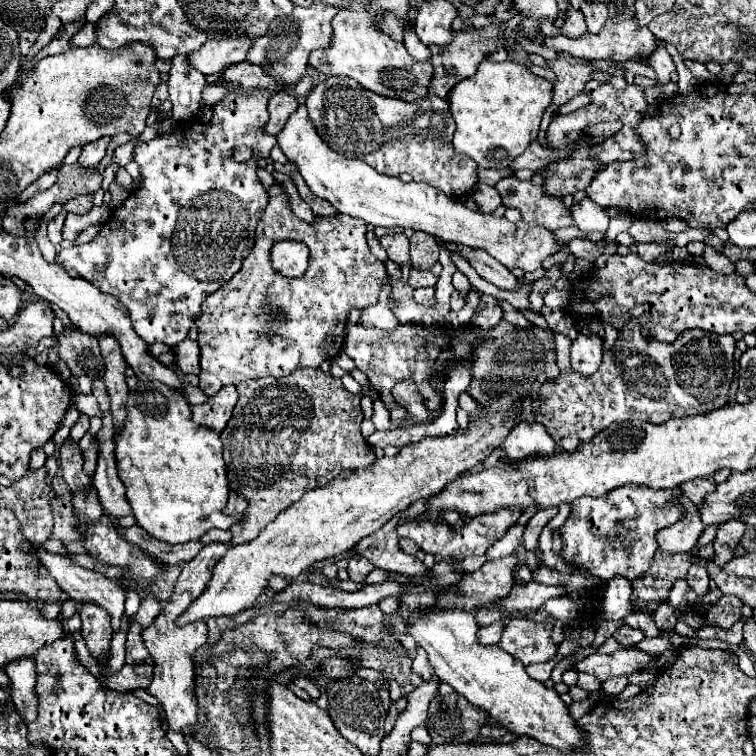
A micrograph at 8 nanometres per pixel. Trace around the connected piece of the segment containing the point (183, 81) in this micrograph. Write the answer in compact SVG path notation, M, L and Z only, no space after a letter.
M175 56L171 60L167 86L169 100L173 102L171 118L177 122L193 120L201 108L201 92L207 86L205 76L187 64L187 56Z

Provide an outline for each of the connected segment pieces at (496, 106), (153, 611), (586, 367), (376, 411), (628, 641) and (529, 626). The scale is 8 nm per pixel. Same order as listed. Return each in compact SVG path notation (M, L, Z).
M483 60L477 66L477 72L471 78L459 82L449 94L451 114L457 124L453 148L455 152L471 156L483 168L507 168L519 154L525 152L525 146L529 146L537 138L543 112L551 102L553 102L553 84L549 80L531 74L527 68L511 60L505 62Z
M147 594L141 600L141 606L139 606L137 614L131 616L131 622L137 622L137 624L141 624L141 628L147 628L155 620L155 616L159 614L159 610L161 610L159 606L161 606L159 598L155 598L153 594Z
M579 334L571 346L571 368L581 376L597 372L603 356L603 340L595 334Z
M381 400L373 402L373 416L371 422L375 424L377 430L387 430L391 428L391 420L389 420L389 410L385 408L385 404Z
M621 626L613 636L615 636L615 640L617 640L619 644L623 644L623 646L637 644L637 642L641 642L641 640L645 638L645 634L643 634L641 630L631 628L631 626Z
M527 618L509 620L499 640L499 648L521 660L525 666L535 662L547 662L557 654L557 644L551 640L553 626L549 622L535 624Z

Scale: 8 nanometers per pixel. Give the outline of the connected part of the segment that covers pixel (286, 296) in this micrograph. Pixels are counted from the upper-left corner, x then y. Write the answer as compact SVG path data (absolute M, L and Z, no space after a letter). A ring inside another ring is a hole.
M275 184L269 188L269 204L257 224L255 246L251 254L243 260L243 268L217 292L207 296L201 304L201 314L195 318L199 330L201 346L201 390L211 398L227 384L239 384L247 378L273 376L281 378L291 374L297 366L319 368L321 362L335 358L343 350L343 336L347 326L347 316L353 308L373 306L379 300L387 272L385 264L379 262L365 240L363 220L337 214L333 218L315 218L315 224L299 220L289 206L289 196L283 186ZM279 240L297 240L309 246L311 258L305 276L289 280L271 268L269 250Z

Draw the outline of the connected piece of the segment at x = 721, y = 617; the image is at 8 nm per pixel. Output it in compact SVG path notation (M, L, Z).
M723 596L715 606L709 608L709 612L705 612L705 618L711 622L711 626L719 626L719 628L731 628L737 620L741 620L741 608L743 602L737 596Z

